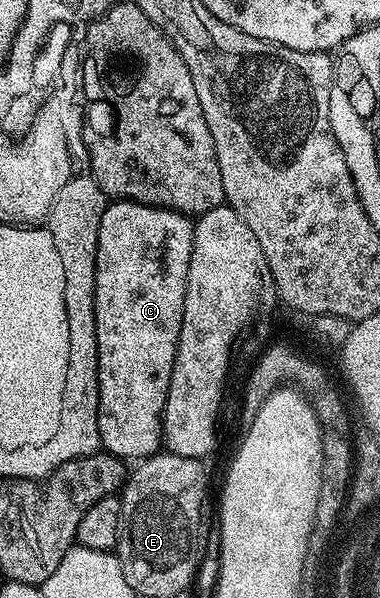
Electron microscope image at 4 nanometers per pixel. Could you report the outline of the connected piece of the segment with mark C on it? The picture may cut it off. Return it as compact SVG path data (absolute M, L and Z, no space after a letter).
M112 200L101 215L99 238L95 248L95 352L99 354L99 440L102 448L117 458L146 459L160 452L163 439L163 408L169 391L169 379L173 375L175 352L179 346L194 234L195 226L188 214L176 213L174 209L160 209L158 205L142 205L140 201Z

